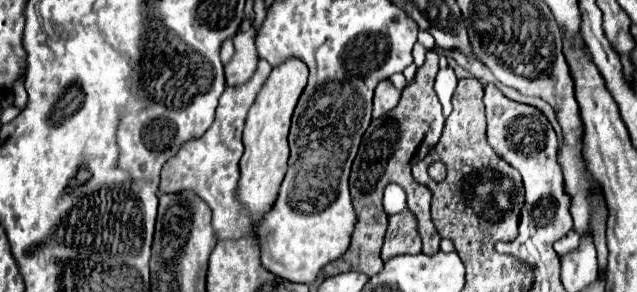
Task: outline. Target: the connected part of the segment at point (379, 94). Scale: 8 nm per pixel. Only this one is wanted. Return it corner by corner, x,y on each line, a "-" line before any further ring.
389,80
379,82
373,96
373,118
383,116
391,108
395,108
399,98
401,98
401,90
397,90

